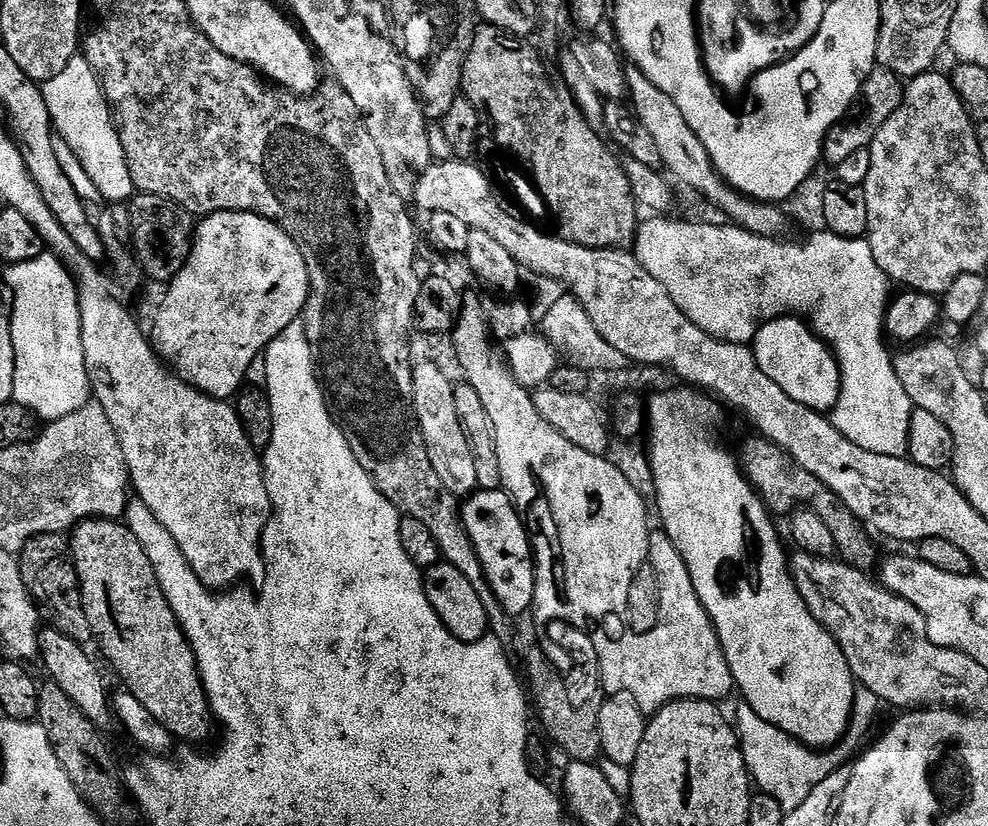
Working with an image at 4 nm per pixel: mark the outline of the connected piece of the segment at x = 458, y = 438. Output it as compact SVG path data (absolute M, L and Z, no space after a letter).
M424 360L412 369L412 404L416 408L416 420L420 424L420 433L424 439L426 450L430 454L430 466L434 466L434 474L442 478L442 486L450 490L457 498L467 497L477 491L476 479L478 473L474 470L474 454L470 450L470 442L460 425L458 406L454 406L454 384L448 381L448 376L436 364Z

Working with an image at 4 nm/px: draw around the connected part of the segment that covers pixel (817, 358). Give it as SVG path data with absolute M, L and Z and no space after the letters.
M789 314L767 321L756 336L754 351L762 374L766 374L766 378L774 378L774 382L794 398L794 402L832 406L840 397L840 365L836 363L831 348L803 319Z

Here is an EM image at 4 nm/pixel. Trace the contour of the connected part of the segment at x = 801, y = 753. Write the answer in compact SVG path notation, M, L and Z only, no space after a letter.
M857 687L856 697L852 703L852 718L843 740L827 750L813 750L795 740L793 736L778 730L770 722L766 722L749 704L737 704L734 727L740 737L740 748L744 752L744 761L751 779L763 795L773 796L786 810L802 806L802 802L810 798L810 792L814 790L814 786L818 786L818 782L822 782L831 772L841 771L845 767L844 763L848 759L851 761L861 751L865 743L863 740L867 738L868 731L876 720L878 707L876 695L870 689Z

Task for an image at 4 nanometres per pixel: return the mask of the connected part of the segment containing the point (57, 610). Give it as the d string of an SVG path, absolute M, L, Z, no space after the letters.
M45 532L28 540L23 550L18 553L22 582L36 603L43 623L49 628L74 638L74 642L87 645L93 639L92 627L86 618L86 610L80 597L80 580L76 576L76 565L72 563L72 549L63 535Z

